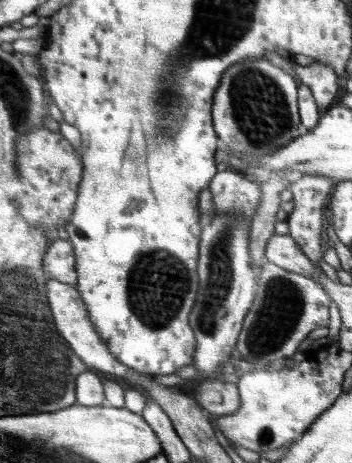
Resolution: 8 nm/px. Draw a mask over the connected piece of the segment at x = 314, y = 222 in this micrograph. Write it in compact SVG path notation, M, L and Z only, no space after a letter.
M303 175L299 176L298 180L291 183L288 189L293 194L295 208L289 214L286 222L289 224L289 236L292 236L298 244L298 247L313 261L313 264L318 268L319 260L323 258L325 244L321 241L321 229L327 224L327 214L329 207L329 198L331 188L336 182L331 177L319 175Z

